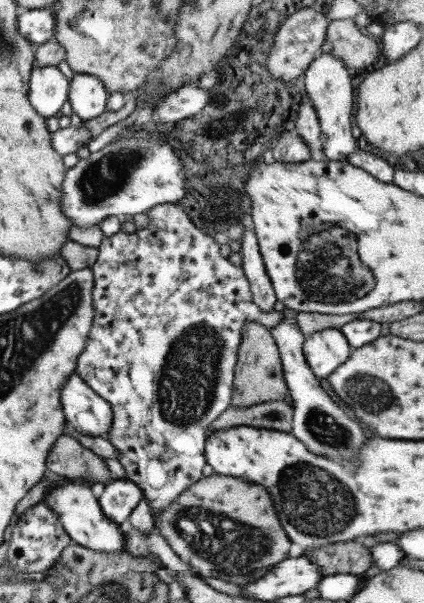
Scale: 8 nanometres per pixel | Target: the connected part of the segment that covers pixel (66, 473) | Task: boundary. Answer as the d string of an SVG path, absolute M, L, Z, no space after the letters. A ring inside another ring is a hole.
M63 434L53 444L46 467L59 476L69 479L81 478L91 484L97 482L107 484L113 481L105 460L97 454L91 453L70 435Z

